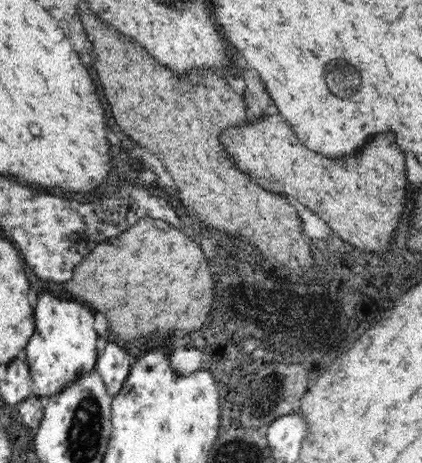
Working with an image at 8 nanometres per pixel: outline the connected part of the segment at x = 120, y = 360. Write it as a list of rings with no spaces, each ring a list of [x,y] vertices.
[[[109,340],[104,347],[104,351],[102,351],[102,355],[97,357],[95,371],[104,380],[106,388],[108,388],[108,393],[112,397],[125,384],[130,366],[132,366],[130,363],[132,363],[132,357],[127,354],[126,349]]]

